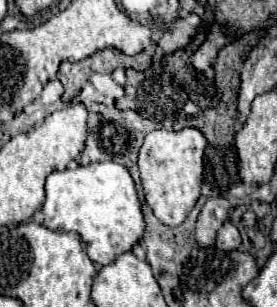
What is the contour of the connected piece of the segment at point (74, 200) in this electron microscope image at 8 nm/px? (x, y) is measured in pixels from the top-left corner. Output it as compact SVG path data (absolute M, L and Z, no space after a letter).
M113 161L81 165L77 169L53 171L45 183L43 225L57 233L75 231L81 235L87 255L97 265L109 265L117 255L131 251L143 235L143 213L135 183L129 171Z

